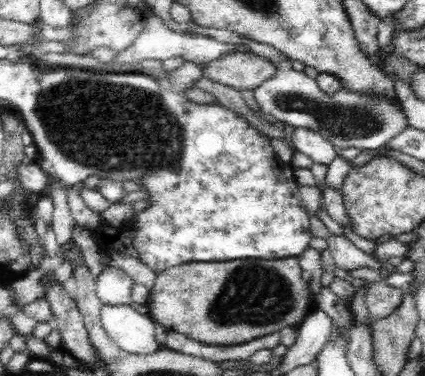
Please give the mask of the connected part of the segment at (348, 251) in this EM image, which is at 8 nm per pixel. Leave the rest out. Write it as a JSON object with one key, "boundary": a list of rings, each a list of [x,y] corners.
{"boundary":[[[332,235],[328,243],[328,251],[335,258],[337,268],[347,272],[360,267],[379,268],[380,263],[371,257],[371,254],[357,248],[346,237],[335,237]]]}

